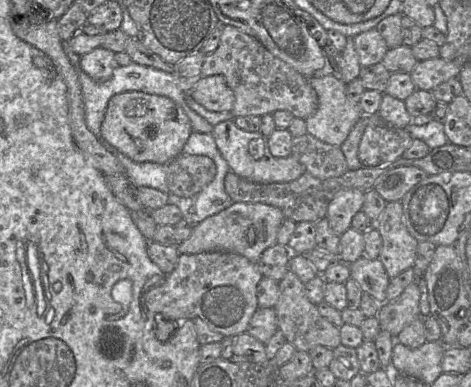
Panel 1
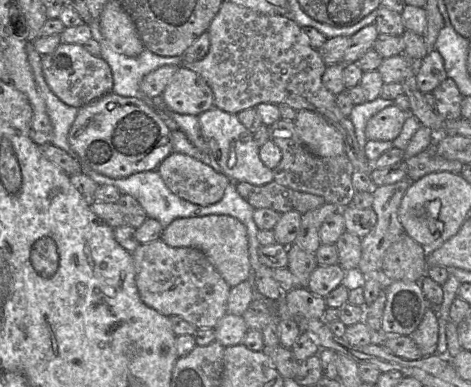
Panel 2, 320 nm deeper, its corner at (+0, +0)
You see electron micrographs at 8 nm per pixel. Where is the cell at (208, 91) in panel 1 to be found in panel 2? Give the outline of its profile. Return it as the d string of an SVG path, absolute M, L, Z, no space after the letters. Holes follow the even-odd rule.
M179 66L162 93L167 107L179 114L199 116L214 107L214 96L204 78Z

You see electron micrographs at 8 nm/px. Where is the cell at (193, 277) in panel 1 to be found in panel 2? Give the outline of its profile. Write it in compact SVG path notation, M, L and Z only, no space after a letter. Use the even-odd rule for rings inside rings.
M161 238L139 246L131 253L136 285L142 302L169 316L178 316L197 329L214 329L227 314L231 287L207 259L194 247L170 247Z

